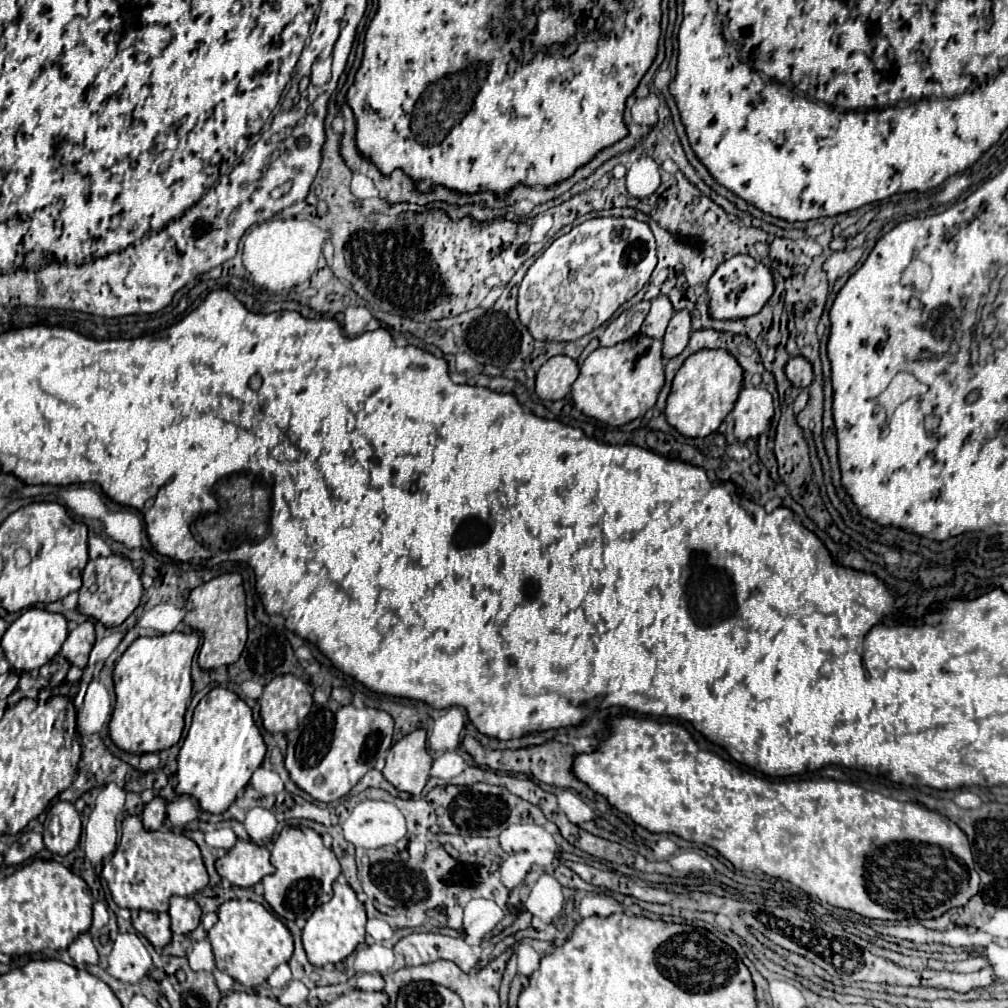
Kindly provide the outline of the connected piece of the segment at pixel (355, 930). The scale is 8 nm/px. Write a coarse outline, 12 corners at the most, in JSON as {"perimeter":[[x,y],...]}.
{"perimeter":[[347,882],[303,928],[313,966],[347,958],[365,940],[365,906]]}

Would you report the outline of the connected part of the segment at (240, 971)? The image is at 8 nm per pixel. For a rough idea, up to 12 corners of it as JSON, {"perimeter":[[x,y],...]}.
{"perimeter":[[227,900],[207,932],[215,964],[255,988],[293,954],[263,904]]}

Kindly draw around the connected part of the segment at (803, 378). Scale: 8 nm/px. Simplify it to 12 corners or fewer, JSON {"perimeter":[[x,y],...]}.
{"perimeter":[[801,358],[787,362],[785,374],[797,388],[813,382],[811,362]]}

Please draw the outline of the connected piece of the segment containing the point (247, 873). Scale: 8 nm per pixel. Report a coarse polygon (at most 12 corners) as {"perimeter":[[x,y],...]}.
{"perimeter":[[237,844],[217,860],[217,872],[249,888],[273,874],[269,850]]}

